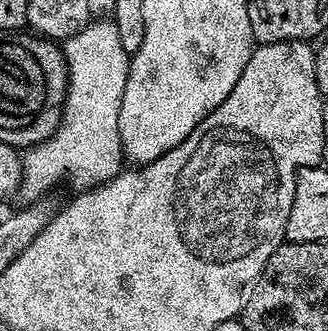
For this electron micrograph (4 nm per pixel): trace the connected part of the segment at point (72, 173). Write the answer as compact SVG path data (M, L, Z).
M91 21L61 44L66 58L66 100L62 120L43 143L25 148L22 158L21 198L41 200L45 191L67 179L81 193L118 176L124 167L120 141L120 101L128 81L131 54L120 43L113 21Z

